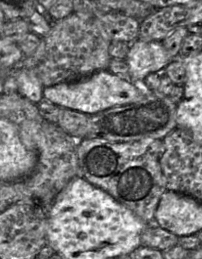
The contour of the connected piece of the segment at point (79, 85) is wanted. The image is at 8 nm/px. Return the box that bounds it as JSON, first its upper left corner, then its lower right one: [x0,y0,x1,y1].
[43,70,144,114]

